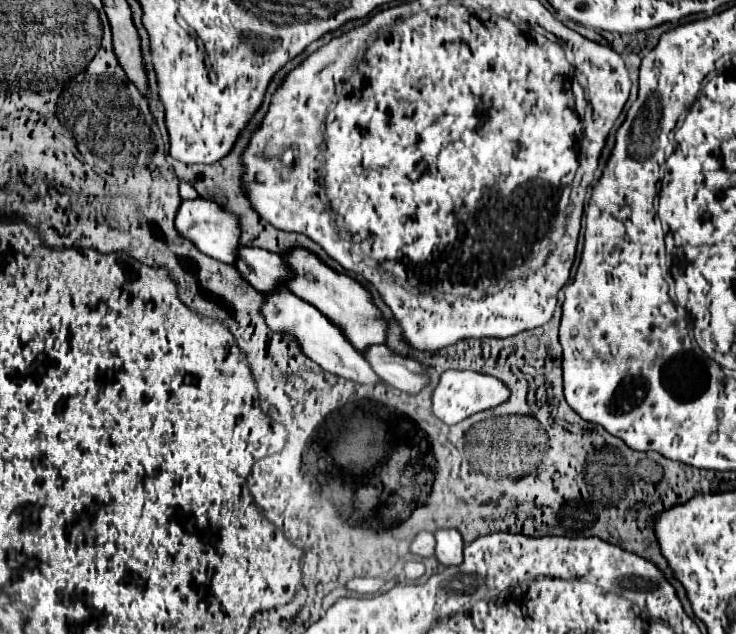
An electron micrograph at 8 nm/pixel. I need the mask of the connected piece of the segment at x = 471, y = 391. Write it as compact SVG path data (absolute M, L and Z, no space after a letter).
M448 369L448 371L444 371L440 375L438 385L434 387L434 393L432 393L432 409L434 409L434 415L438 419L442 419L448 425L454 425L454 423L460 423L462 419L478 413L478 411L492 409L492 407L504 403L508 399L508 395L510 395L510 391L496 377L480 375L480 373L474 373L474 371Z

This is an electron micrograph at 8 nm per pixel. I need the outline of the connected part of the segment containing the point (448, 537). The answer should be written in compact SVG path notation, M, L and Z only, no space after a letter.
M438 529L434 533L436 537L436 559L448 567L448 565L460 565L462 563L462 549L464 541L458 529Z

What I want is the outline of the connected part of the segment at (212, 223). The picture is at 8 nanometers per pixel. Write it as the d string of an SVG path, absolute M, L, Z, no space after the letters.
M200 197L198 199L184 199L182 205L178 207L178 213L176 213L176 231L182 237L186 237L188 241L192 241L204 255L210 255L222 263L234 263L236 251L240 247L240 243L238 243L238 237L240 237L238 217L224 211L214 201L200 199Z

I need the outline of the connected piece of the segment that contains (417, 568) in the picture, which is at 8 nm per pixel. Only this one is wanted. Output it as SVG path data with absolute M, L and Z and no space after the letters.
M410 559L410 561L404 563L404 573L406 573L408 579L418 579L424 573L424 563L416 561L416 559Z

